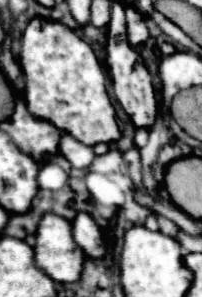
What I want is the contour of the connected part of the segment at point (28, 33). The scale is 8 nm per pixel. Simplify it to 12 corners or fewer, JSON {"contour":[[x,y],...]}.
{"contour":[[61,21],[23,31],[29,111],[85,145],[121,137],[93,49]]}

